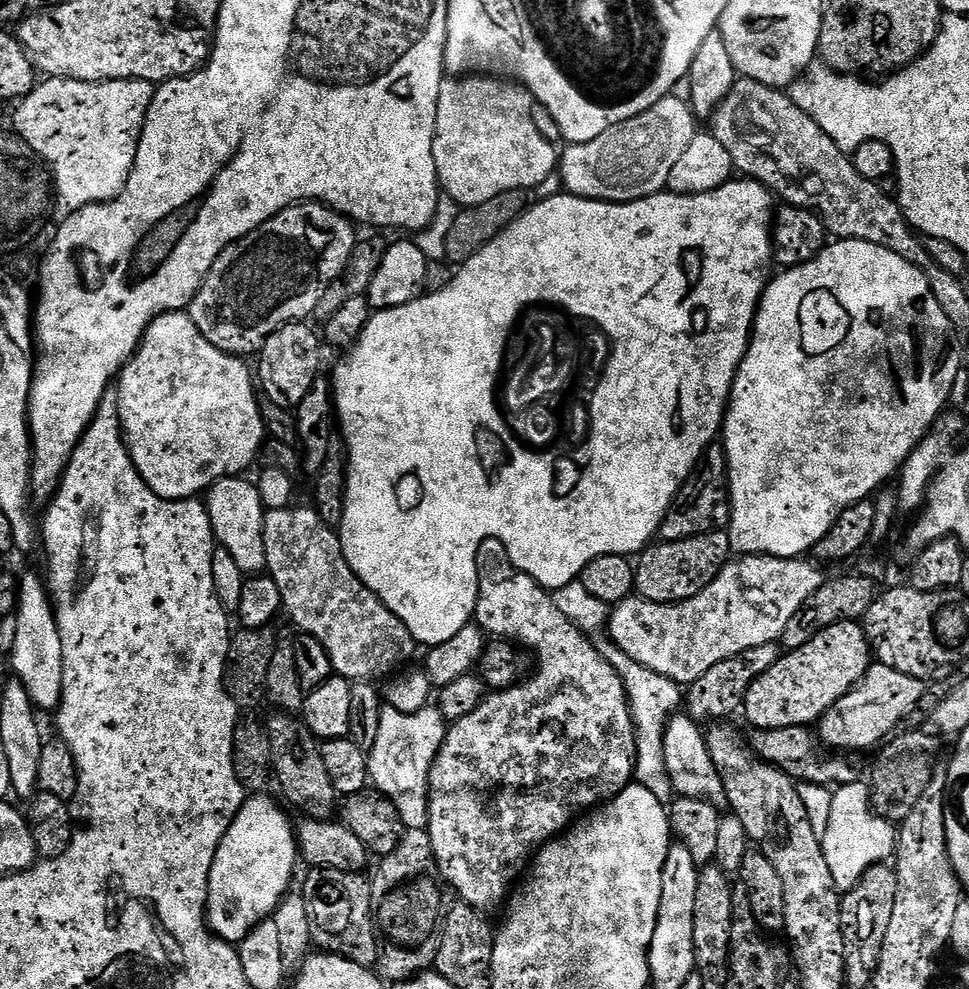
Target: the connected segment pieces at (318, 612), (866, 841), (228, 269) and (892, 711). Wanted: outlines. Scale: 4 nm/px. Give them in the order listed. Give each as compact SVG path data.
M295 508L267 509L263 520L266 570L278 585L285 615L288 614L301 633L318 639L329 654L337 675L350 682L380 680L390 676L405 665L403 663L411 658L414 650L417 651L418 645L409 628L350 570L337 531L322 522L315 509Z
M865 781L839 785L832 798L830 820L821 844L836 889L843 894L854 888L873 864L883 863L895 853L898 832L891 821L871 811L871 787Z
M301 202L283 208L277 216L226 246L226 250L218 254L196 297L186 309L189 318L194 326L198 326L202 338L206 338L210 346L218 346L218 350L229 352L231 356L255 357L267 336L274 334L284 324L307 321L315 313L330 282L337 280L348 265L358 239L358 233L352 228L355 228L353 221L326 204Z
M873 662L867 674L818 721L818 740L828 750L875 749L901 727L907 712L912 712L924 696L925 681L910 678L883 662Z

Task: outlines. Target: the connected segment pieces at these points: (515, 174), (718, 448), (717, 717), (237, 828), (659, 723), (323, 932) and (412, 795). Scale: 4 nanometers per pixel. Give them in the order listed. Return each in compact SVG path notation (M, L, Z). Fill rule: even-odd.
M477 74L463 78L445 78L442 81L432 153L436 179L440 181L443 195L447 199L460 206L490 202L494 194L502 194L506 190L539 189L540 184L557 171L557 145L542 138L542 134L538 134L534 127L534 118L530 118L533 103L532 93L523 84L509 82L504 78Z
M723 443L709 444L706 455L696 465L684 485L676 489L676 496L668 513L662 518L658 533L661 541L685 540L702 536L713 530L727 529L732 518L732 505L728 502L728 460L724 456Z
M763 644L762 646L750 646L750 650L742 650L734 658L726 658L726 662L718 662L718 666L710 666L702 678L698 678L693 684L687 685L686 688L686 709L687 715L697 722L724 722L741 711L746 698L746 690L774 662L778 662L782 655L781 649L776 644Z
M249 795L214 854L214 866L210 866L208 927L221 940L239 945L289 895L296 862L297 833L287 814L270 797Z
M604 638L604 641L599 641L598 647L600 653L606 658L606 662L610 662L610 666L614 666L614 670L622 678L624 689L628 695L628 709L632 715L632 725L636 735L635 783L650 790L650 793L658 798L658 802L665 806L671 805L674 791L670 776L667 774L666 759L663 757L663 738L668 721L679 709L676 707L679 704L681 707L681 685L674 683L673 680L662 674L654 674L654 670L646 670L646 666L634 662L634 658L630 658L630 654L626 654L618 645L613 644L611 639Z
M321 868L308 873L302 895L310 924L312 943L321 953L344 956L363 968L379 961L378 929L372 918L372 882L367 875Z
M387 706L380 709L378 738L368 758L368 774L375 791L394 802L405 829L428 827L428 778L445 731L446 721L439 707L429 706L414 714Z

